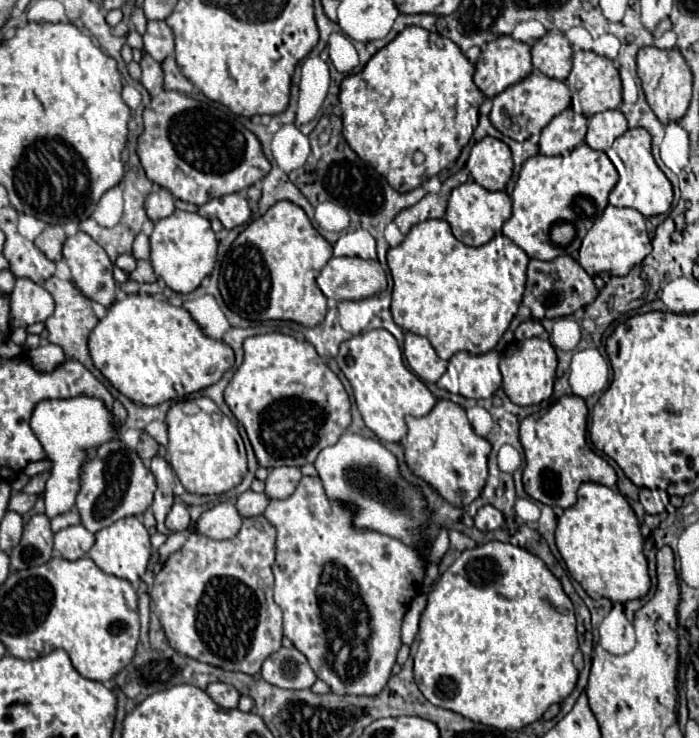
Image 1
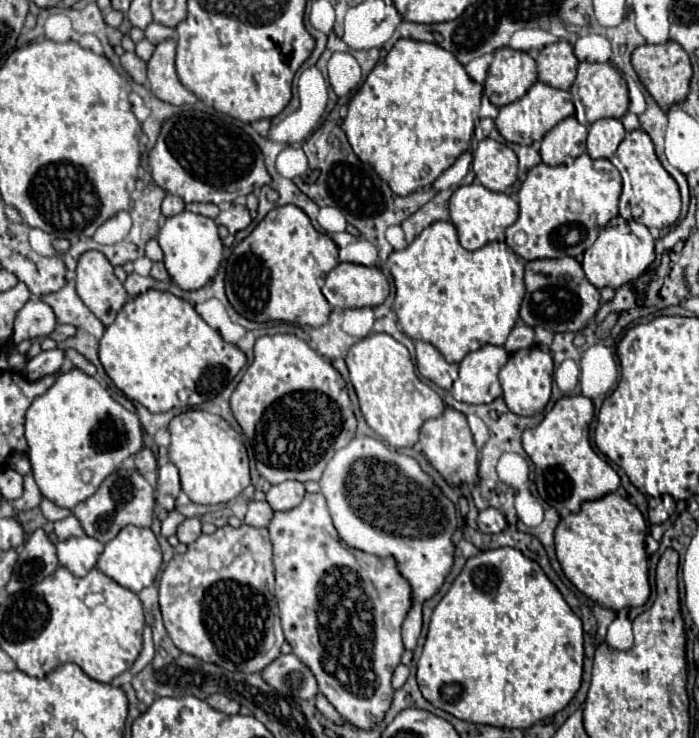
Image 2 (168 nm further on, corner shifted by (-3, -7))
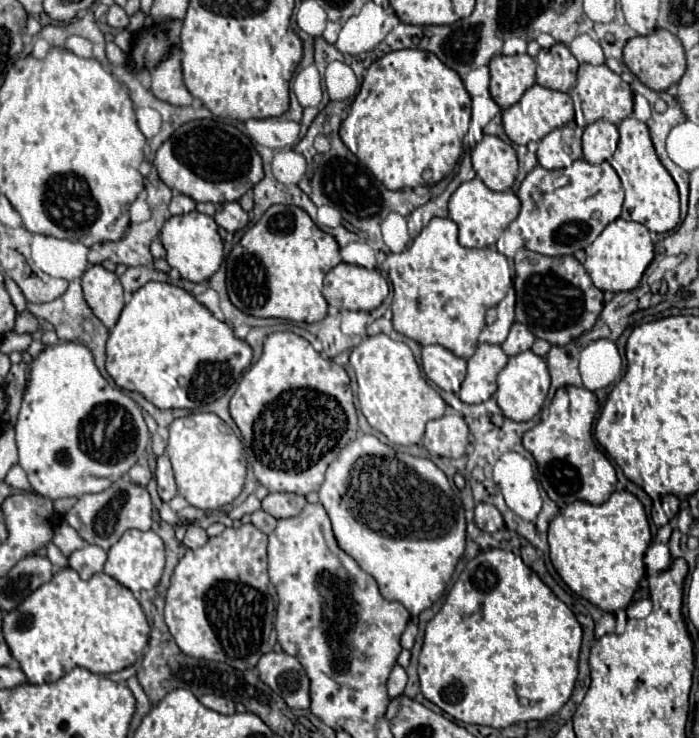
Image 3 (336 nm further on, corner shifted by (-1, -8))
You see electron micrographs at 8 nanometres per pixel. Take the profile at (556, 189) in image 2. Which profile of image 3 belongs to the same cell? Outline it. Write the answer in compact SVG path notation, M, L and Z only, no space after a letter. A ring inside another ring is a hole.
M583 158L569 168L545 170L533 168L521 182L517 196L521 200L519 216L509 224L511 232L521 234L525 248L545 256L565 256L585 250L603 228L619 218L623 206L623 186L609 162L589 164Z

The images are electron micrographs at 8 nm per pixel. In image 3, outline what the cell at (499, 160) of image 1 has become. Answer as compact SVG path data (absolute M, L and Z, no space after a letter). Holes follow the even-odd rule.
M485 136L471 152L477 176L491 190L509 190L517 178L517 152L497 136Z

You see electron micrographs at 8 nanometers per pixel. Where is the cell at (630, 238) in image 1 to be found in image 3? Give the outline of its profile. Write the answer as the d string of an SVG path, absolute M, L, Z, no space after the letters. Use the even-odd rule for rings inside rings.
M617 218L597 236L597 240L585 252L585 270L599 290L631 292L633 288L637 288L643 272L653 260L653 242L649 230L643 224Z

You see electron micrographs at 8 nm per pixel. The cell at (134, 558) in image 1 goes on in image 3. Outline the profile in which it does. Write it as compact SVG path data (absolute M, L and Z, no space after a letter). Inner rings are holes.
M127 530L117 544L111 546L107 552L107 562L105 562L105 574L113 576L117 582L121 582L125 588L129 588L133 594L141 590L151 590L157 586L161 580L165 568L165 550L163 550L163 540L153 532L141 532L141 530Z

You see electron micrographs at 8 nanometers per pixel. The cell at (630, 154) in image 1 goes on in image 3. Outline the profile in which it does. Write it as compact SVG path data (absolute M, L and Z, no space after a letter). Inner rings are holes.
M629 116L619 124L619 134L621 138L610 164L617 172L625 192L620 217L639 222L657 234L673 230L679 224L679 192L671 174L655 154L647 124Z

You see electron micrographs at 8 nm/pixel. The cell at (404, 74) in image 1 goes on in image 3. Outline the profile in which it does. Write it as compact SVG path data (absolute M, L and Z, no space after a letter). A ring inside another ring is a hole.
M397 50L375 60L361 82L361 90L355 96L347 118L341 124L341 140L345 146L383 182L389 190L403 190L425 186L423 174L431 172L431 184L443 180L453 172L463 154L463 140L471 120L469 94L459 74L447 68L435 54L423 50Z

